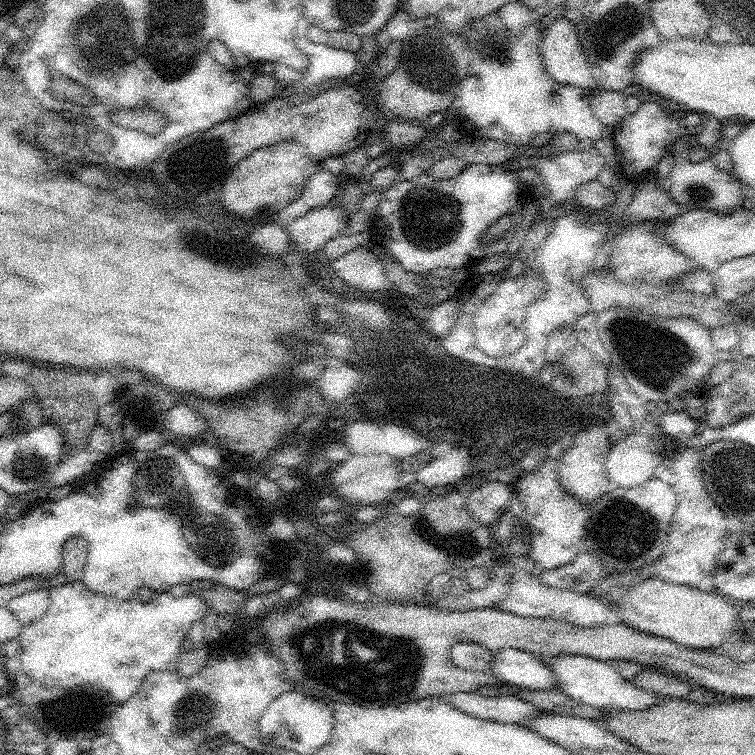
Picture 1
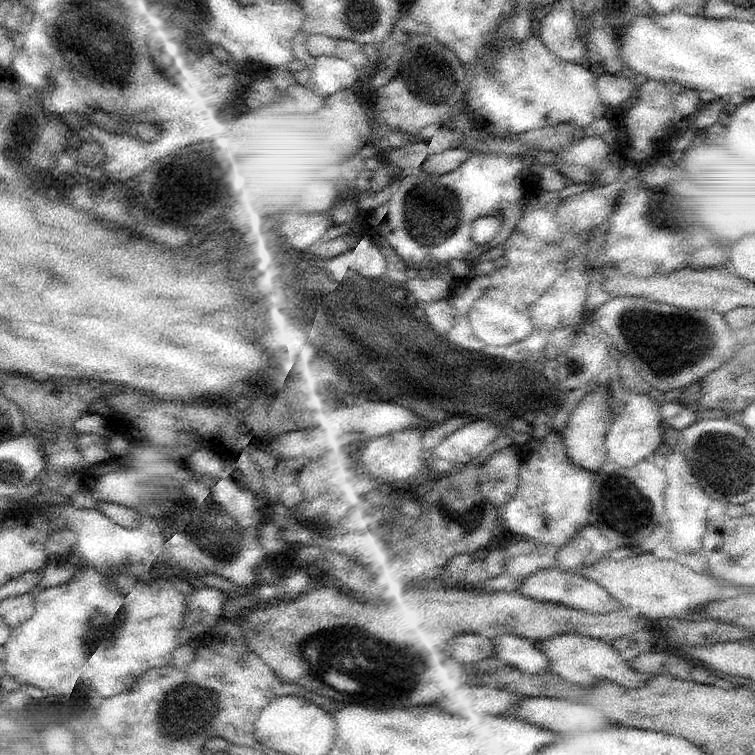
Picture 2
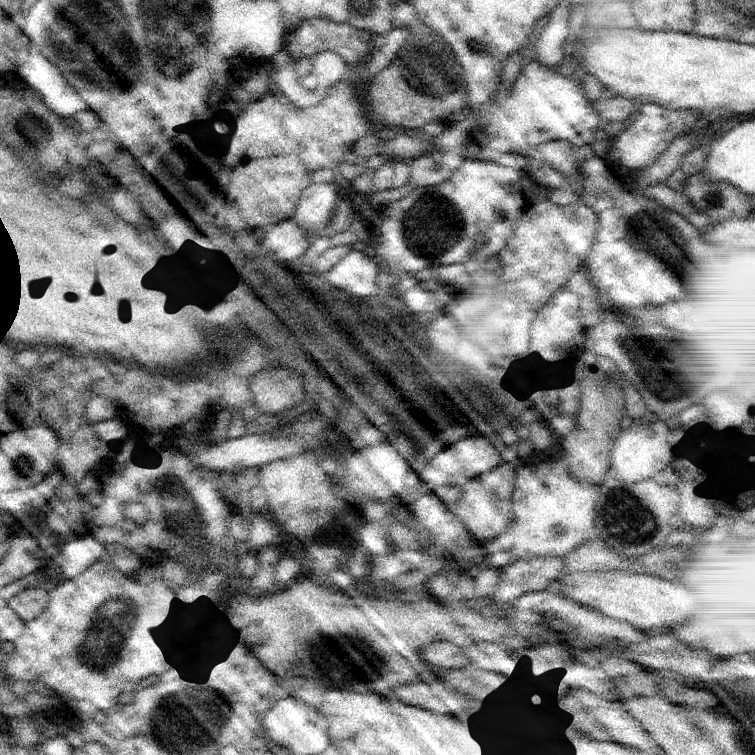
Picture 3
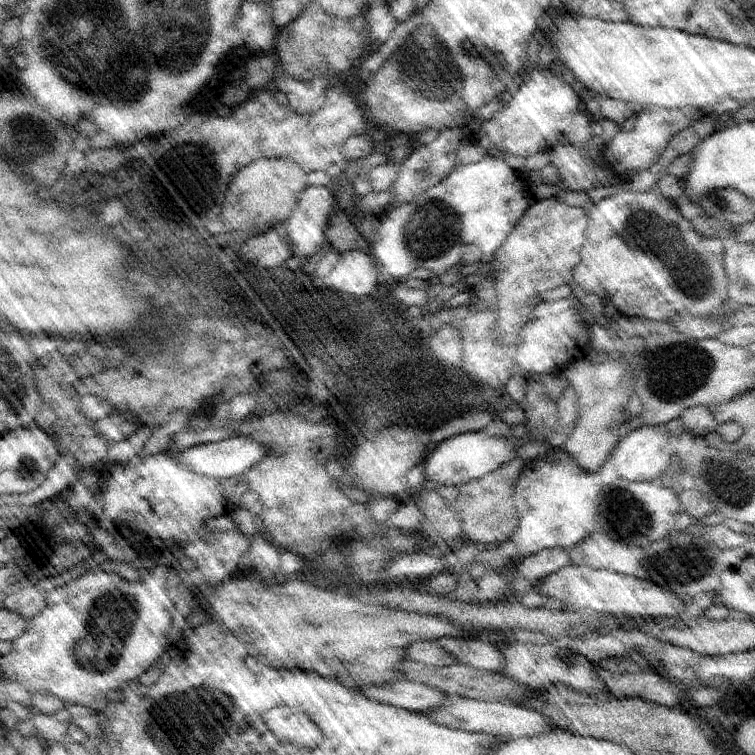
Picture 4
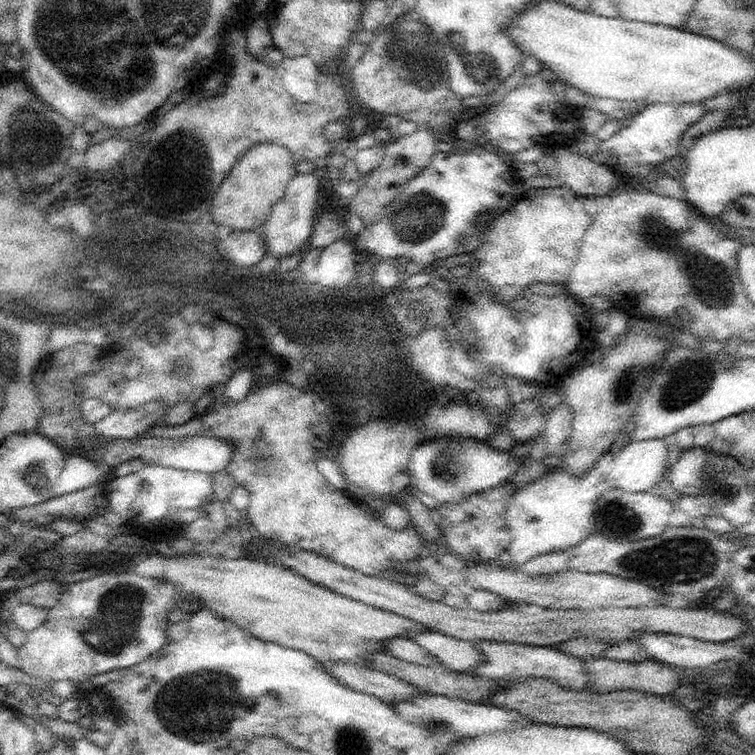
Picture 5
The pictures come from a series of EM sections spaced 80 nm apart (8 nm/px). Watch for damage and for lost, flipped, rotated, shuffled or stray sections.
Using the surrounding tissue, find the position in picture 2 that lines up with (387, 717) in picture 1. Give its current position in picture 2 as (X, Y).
(397, 725)

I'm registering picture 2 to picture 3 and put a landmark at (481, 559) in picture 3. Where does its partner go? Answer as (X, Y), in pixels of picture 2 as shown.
(495, 538)

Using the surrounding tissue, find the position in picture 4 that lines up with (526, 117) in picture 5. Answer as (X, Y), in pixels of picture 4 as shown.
(535, 122)

